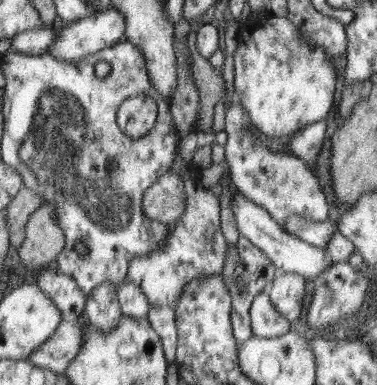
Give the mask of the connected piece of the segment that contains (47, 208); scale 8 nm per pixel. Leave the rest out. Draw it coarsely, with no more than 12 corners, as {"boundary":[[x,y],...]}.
{"boundary":[[57,206],[29,218],[21,263],[51,267],[65,248]]}

